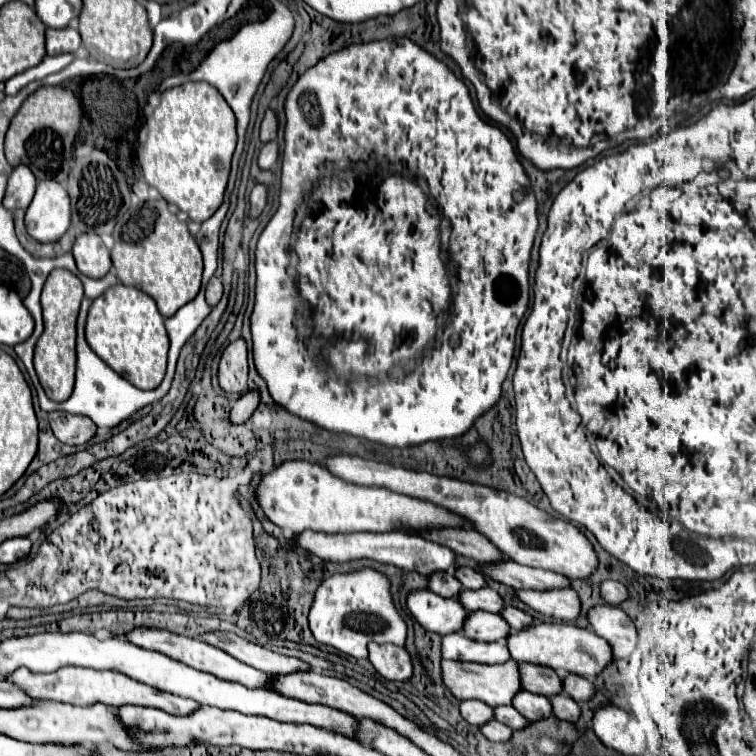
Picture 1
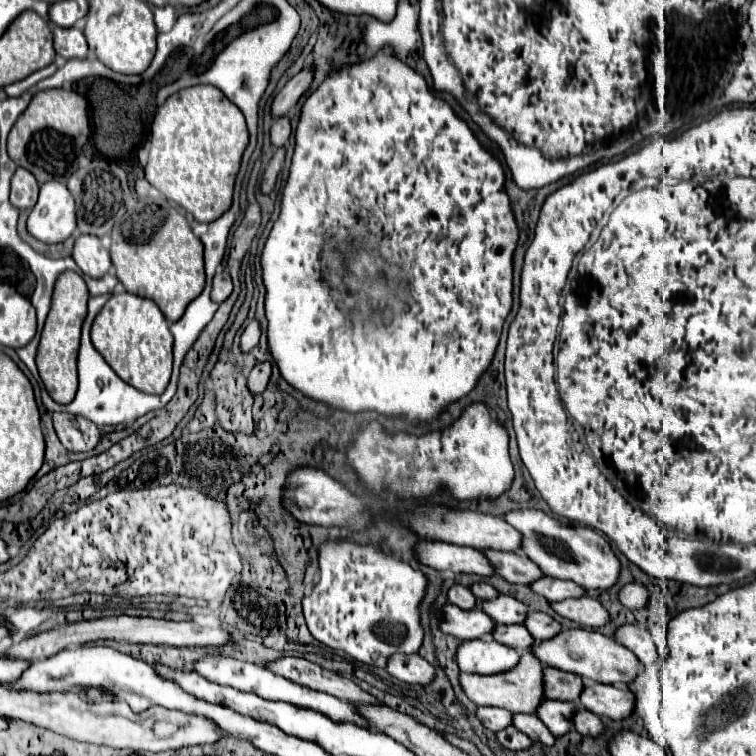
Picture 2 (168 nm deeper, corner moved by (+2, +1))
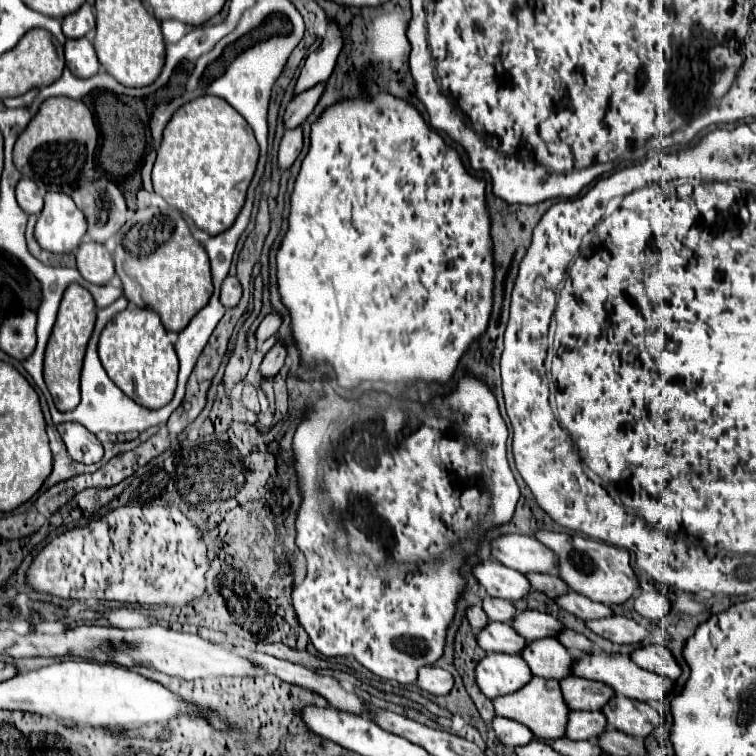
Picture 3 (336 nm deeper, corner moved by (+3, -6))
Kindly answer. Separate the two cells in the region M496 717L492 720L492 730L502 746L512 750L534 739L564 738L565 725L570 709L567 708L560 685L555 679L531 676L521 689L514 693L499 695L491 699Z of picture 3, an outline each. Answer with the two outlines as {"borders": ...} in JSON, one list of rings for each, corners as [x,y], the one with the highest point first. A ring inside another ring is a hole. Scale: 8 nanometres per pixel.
{"borders":[[[[532,675],[531,680],[518,691],[499,695],[491,701],[496,716],[507,717],[507,719],[526,725],[532,731],[535,739],[564,738],[565,725],[570,709],[567,708],[560,685],[555,679]]],[[[494,717],[491,727],[499,743],[510,750],[535,739],[532,731],[526,725],[507,719],[507,717]]]]}

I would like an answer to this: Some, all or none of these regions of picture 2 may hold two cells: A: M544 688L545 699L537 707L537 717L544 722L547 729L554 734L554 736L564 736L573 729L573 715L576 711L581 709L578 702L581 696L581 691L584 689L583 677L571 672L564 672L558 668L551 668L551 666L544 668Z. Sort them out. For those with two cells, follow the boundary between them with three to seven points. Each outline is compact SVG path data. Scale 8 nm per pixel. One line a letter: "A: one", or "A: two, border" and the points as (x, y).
A: two, border (545, 699), (561, 700), (577, 702)

